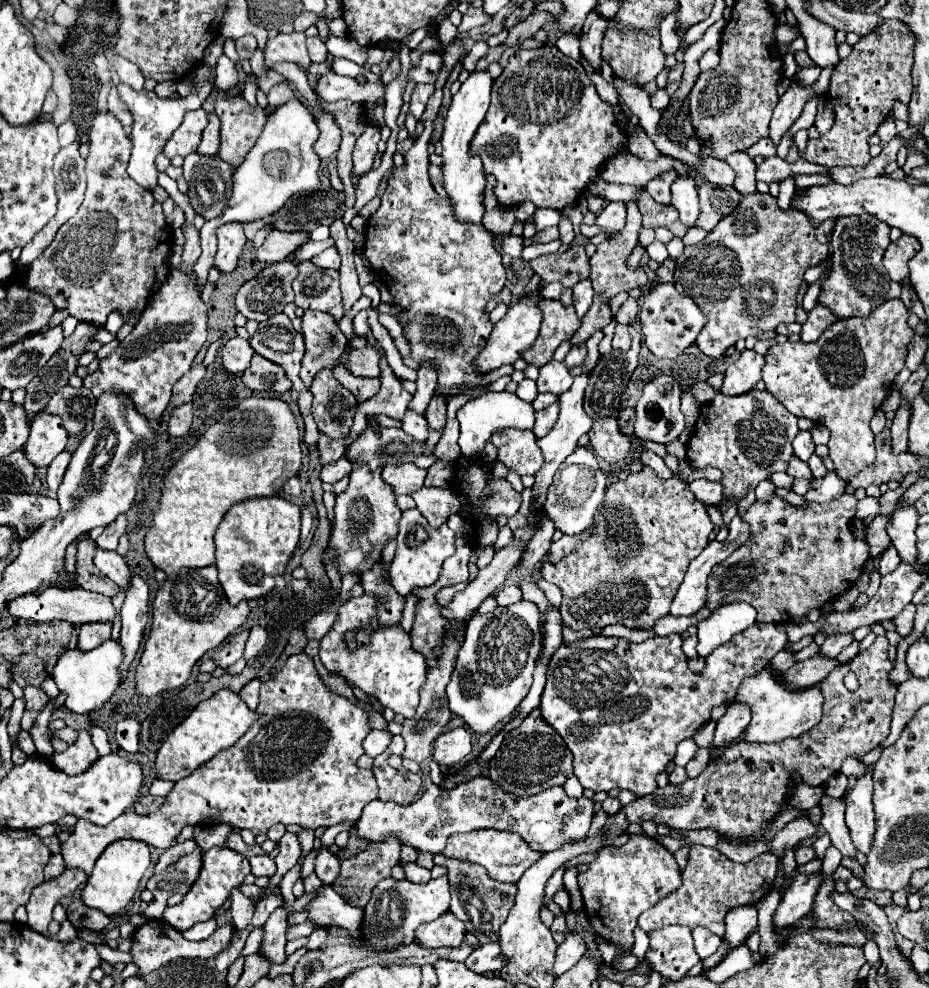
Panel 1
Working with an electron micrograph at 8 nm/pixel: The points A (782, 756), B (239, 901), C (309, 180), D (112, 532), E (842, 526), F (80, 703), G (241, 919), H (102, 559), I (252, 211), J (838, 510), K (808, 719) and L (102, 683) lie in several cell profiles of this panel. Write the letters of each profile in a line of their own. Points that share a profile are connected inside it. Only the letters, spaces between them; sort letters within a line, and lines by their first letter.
A
B G
C I
D
E J
F L
H
K

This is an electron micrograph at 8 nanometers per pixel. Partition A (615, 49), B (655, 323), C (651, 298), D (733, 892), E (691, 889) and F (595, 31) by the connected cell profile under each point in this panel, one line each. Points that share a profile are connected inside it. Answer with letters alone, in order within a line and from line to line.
A
B C
D E
F

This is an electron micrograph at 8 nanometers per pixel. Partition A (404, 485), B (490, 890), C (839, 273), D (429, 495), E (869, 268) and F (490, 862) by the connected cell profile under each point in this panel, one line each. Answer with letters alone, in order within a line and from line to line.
A
B
C E
D
F

